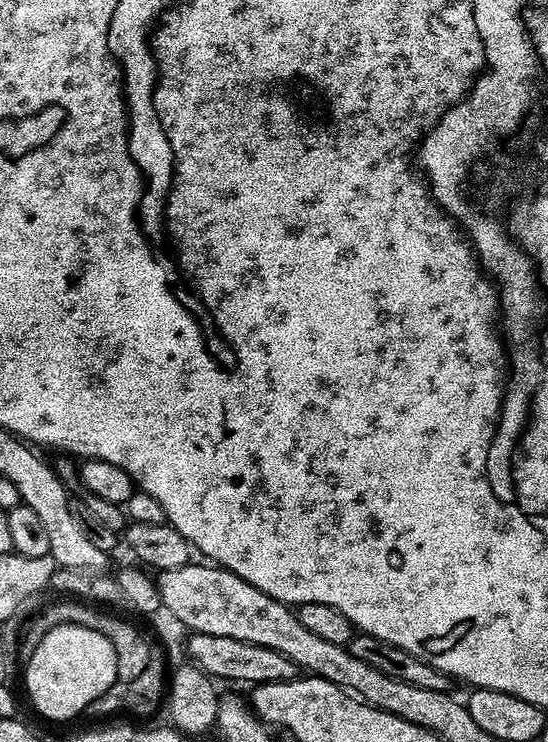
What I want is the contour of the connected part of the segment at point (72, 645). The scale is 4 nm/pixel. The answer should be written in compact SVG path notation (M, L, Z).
M76 624L54 626L38 643L28 662L23 665L24 688L32 699L32 704L48 720L72 720L84 716L94 698L102 698L110 686L114 686L118 674L118 658L110 650L106 635L98 630L87 629Z

